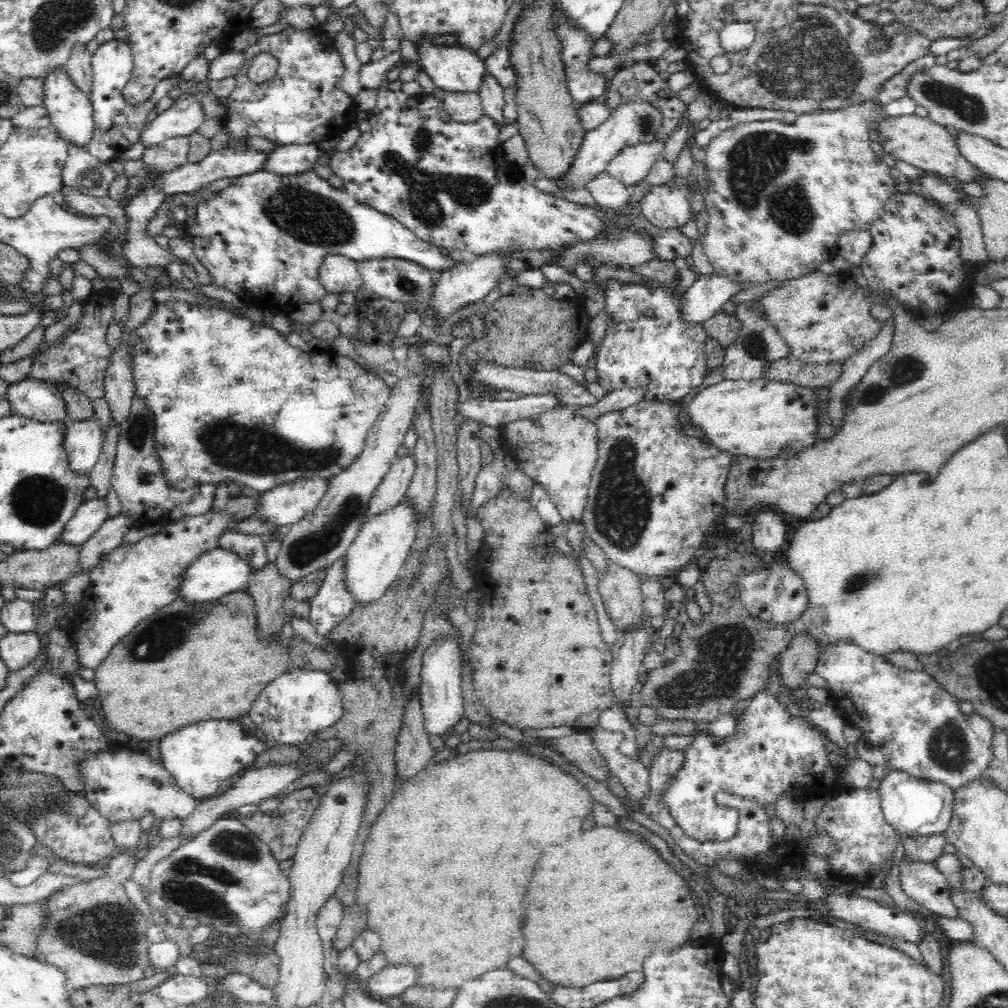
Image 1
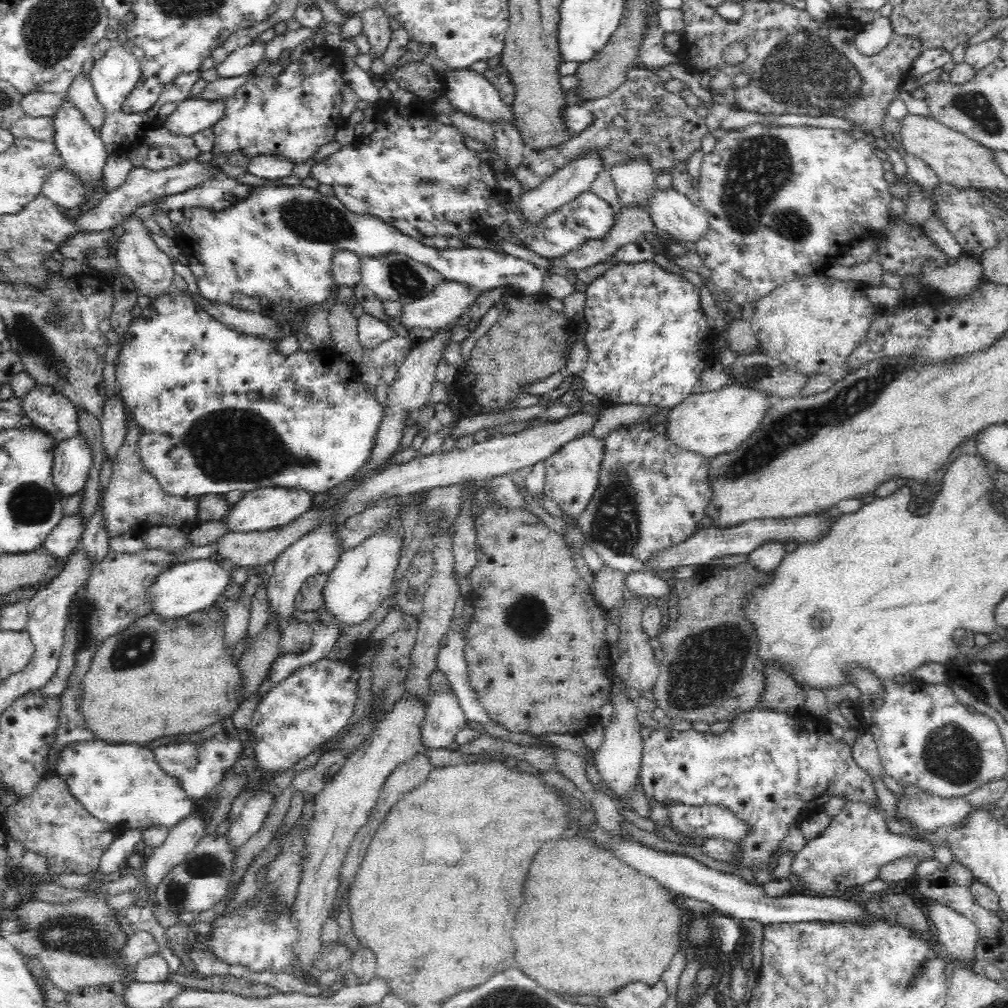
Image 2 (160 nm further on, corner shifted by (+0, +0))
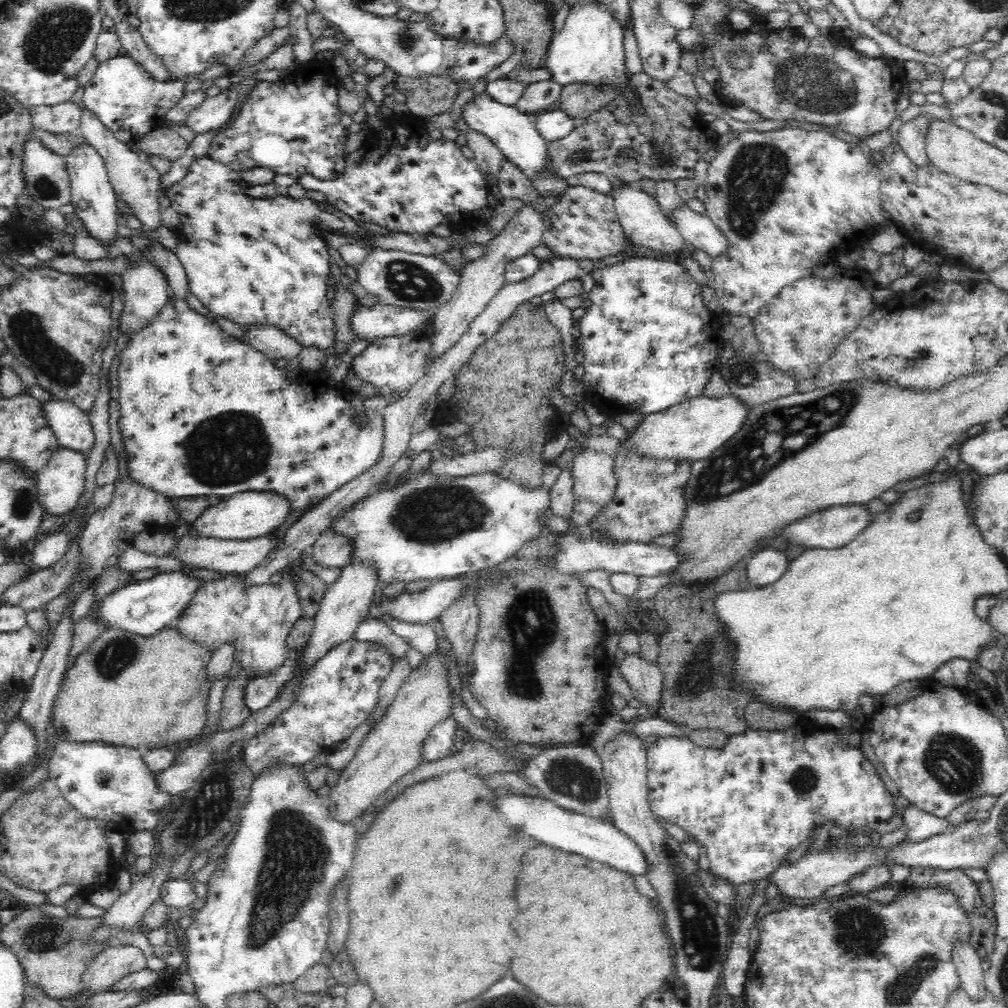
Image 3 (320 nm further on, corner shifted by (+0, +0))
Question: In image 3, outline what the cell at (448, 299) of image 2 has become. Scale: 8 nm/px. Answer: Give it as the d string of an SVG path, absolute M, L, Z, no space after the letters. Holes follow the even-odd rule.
M391 305L356 306L352 314L352 327L356 336L366 339L395 338L430 322L436 309L415 309Z

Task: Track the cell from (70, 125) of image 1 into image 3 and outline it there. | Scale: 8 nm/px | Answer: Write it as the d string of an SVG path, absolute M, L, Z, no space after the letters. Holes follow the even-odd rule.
M80 141L76 143L64 156L66 168L72 189L71 204L75 208L75 213L84 224L86 234L103 246L112 245L117 238L118 223L116 223L116 203L115 190L110 183L104 157L98 150L88 143Z

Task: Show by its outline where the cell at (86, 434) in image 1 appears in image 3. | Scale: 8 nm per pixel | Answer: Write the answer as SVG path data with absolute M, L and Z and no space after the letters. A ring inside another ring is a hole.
M59 447L47 460L47 465L37 473L39 500L43 502L46 513L52 516L60 516L72 511L82 498L86 482L86 455L78 449Z

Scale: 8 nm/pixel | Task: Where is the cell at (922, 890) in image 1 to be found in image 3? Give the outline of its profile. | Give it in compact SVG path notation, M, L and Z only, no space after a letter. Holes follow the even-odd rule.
M956 939L951 945L951 957L959 974L960 985L972 999L981 999L987 989L978 951L970 944L969 939Z

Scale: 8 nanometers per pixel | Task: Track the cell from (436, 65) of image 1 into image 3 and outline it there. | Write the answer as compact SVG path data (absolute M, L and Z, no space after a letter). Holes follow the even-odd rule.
M484 91L480 94L473 94L472 98L462 106L461 119L470 128L490 137L502 151L503 157L508 157L510 161L516 163L518 169L526 173L530 182L534 181L533 187L538 194L548 191L564 194L566 188L568 188L564 178L543 176L543 174L538 173L543 171L543 164L546 160L546 140L535 127L532 115L520 111L516 105L502 104Z

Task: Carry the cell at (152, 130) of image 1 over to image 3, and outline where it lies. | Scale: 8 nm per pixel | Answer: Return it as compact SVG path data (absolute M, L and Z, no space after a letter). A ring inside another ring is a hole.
M231 85L229 89L222 90L214 97L206 97L200 106L188 114L183 125L188 126L196 134L218 130L228 122L238 100L240 100L240 86Z

